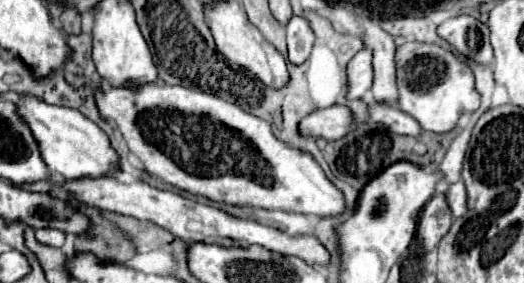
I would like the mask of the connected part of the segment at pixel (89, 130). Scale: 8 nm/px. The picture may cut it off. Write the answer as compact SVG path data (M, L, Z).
M21 96L23 102L17 106L17 114L25 118L33 136L41 146L41 156L51 172L61 174L67 180L99 178L119 170L119 156L109 142L109 136L79 110L65 106L49 106L33 96Z

